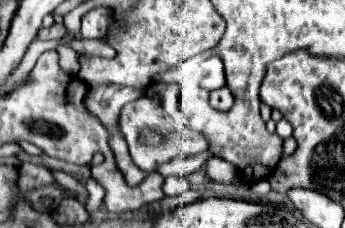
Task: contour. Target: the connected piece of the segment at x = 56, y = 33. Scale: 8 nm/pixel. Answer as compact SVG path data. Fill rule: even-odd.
M54 23L50 29L40 29L38 35L36 35L36 39L62 39L64 33L66 33L66 27Z

